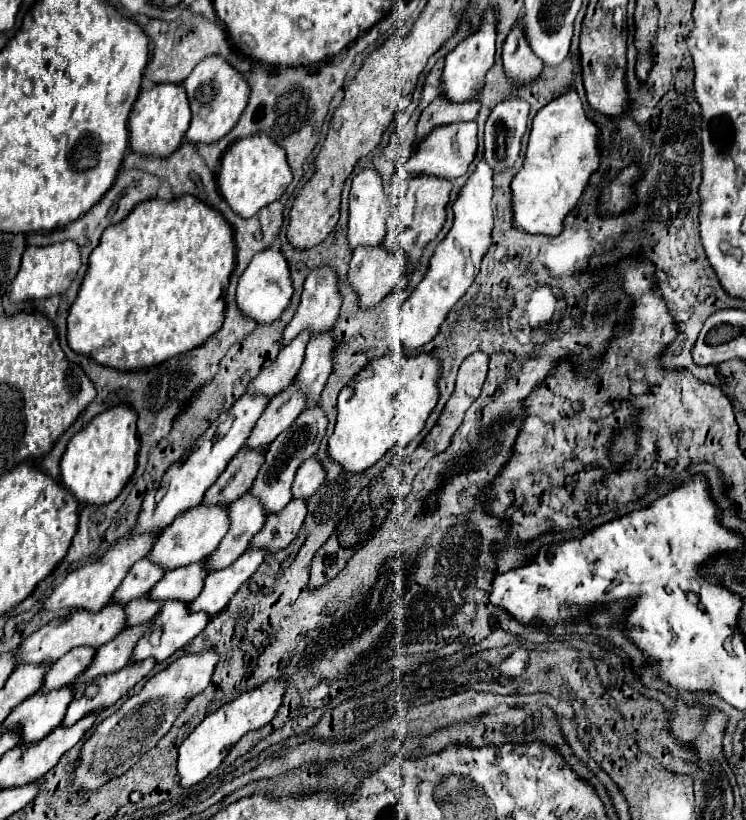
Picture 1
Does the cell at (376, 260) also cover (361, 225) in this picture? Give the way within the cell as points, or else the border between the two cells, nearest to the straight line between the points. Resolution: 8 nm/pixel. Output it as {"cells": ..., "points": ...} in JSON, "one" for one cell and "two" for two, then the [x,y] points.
{"cells":"two","points":[[354,253],[359,248],[375,249],[376,246],[383,244]]}

